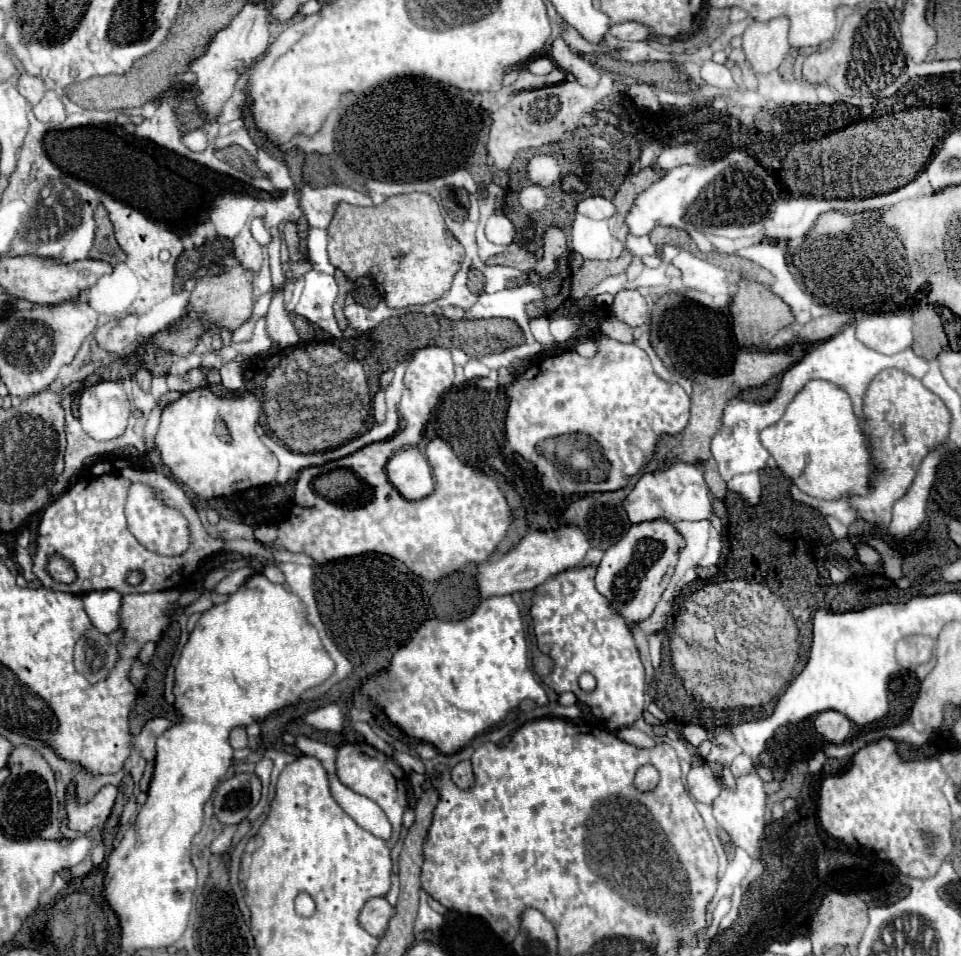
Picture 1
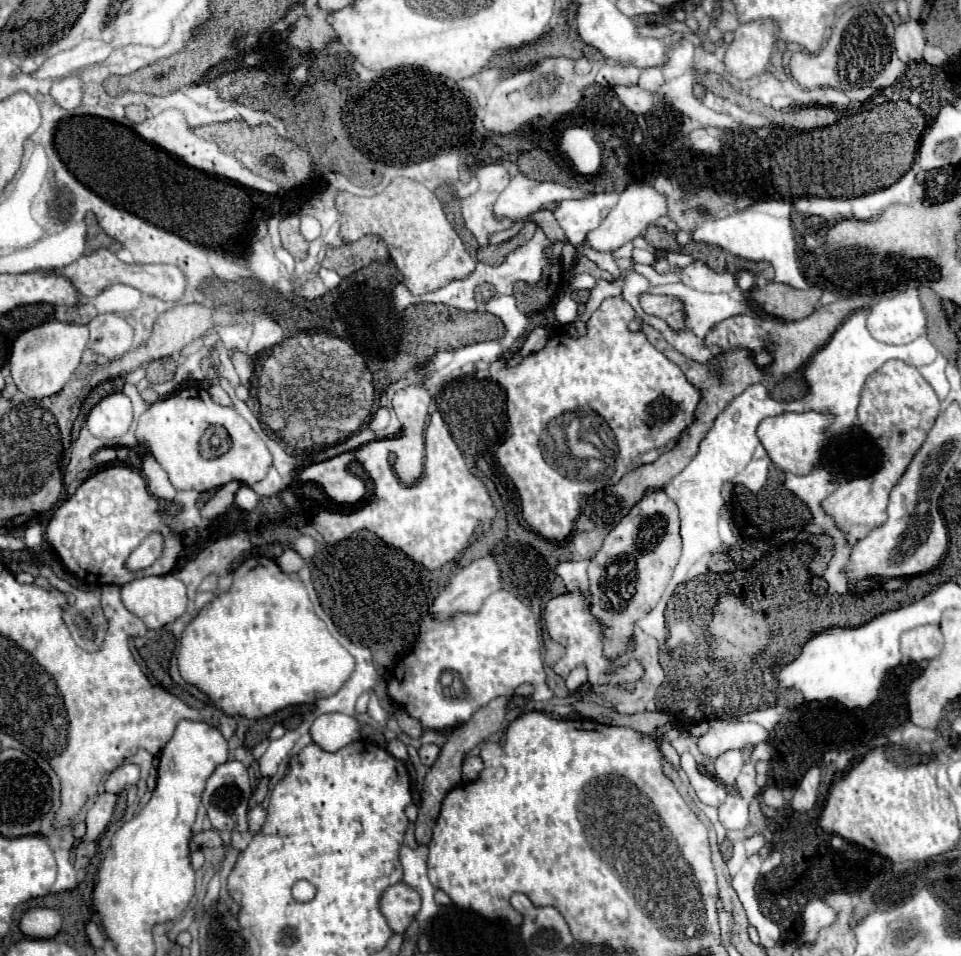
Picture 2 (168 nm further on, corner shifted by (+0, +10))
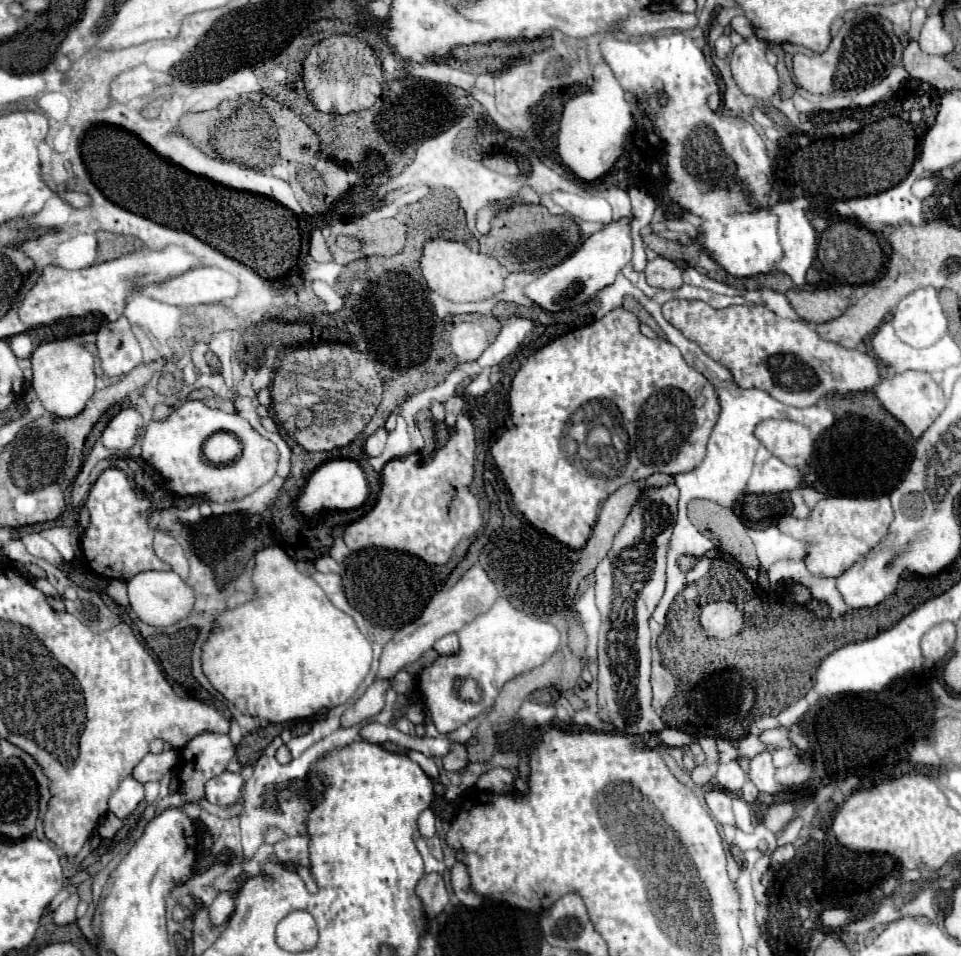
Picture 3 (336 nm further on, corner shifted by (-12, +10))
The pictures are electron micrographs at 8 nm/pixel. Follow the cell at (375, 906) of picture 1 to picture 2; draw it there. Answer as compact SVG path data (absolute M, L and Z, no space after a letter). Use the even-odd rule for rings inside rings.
M396 883L394 887L388 887L382 895L380 909L388 921L388 925L394 929L394 933L404 933L410 921L420 911L422 899L418 891L406 883Z

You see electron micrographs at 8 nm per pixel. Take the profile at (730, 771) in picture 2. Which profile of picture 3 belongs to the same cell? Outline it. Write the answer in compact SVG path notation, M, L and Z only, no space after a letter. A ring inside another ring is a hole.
M734 759L734 761L722 763L722 765L718 767L716 779L718 779L718 785L720 785L722 789L740 791L742 785L744 785L744 781L746 781L746 773L744 773L744 769L740 767L740 763Z

